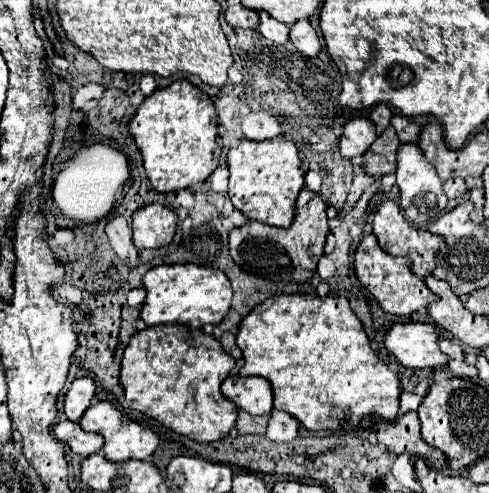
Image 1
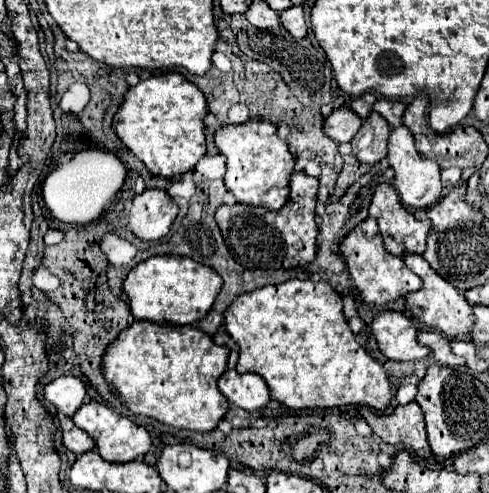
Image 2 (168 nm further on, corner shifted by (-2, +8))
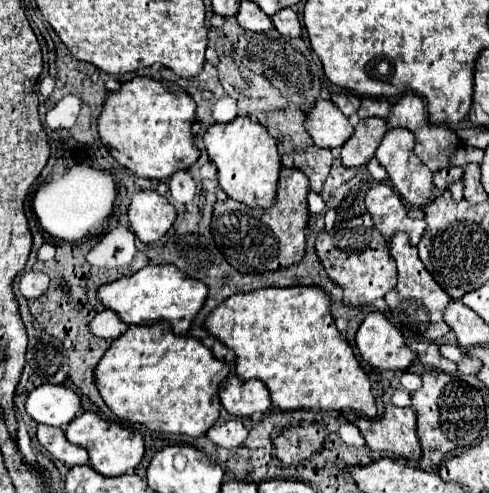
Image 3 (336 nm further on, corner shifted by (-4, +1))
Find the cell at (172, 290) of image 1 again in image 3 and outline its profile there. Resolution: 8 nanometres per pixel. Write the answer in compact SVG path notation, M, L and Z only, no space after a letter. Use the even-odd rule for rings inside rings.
M147 265L131 277L105 283L99 289L99 299L107 309L113 309L127 325L145 325L153 321L169 321L173 333L185 335L195 315L201 311L207 299L209 287L203 281L183 275L175 265Z

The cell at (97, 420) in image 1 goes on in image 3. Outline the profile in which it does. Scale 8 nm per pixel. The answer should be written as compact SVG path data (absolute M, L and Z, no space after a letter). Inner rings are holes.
M85 411L83 415L77 415L69 423L69 427L65 429L65 435L71 443L81 445L89 451L89 459L91 459L93 469L105 477L119 477L119 475L135 471L135 467L141 463L141 459L145 455L145 443L139 433L129 431L121 425L107 423L105 419L101 419L93 411Z

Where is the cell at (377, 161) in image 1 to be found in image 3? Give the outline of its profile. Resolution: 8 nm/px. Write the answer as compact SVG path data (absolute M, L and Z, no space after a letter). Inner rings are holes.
M369 117L361 119L355 125L355 133L351 139L341 147L341 161L345 167L363 167L369 159L375 157L377 145L381 143L383 135L387 133L385 119Z

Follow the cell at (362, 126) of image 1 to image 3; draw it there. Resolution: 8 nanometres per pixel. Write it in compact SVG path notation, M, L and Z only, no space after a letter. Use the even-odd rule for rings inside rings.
M327 99L317 101L317 105L307 113L305 127L313 141L319 147L343 147L353 135L353 125L349 119L339 111L339 107Z

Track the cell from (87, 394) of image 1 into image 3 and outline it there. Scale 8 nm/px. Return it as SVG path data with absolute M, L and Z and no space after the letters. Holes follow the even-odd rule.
M41 385L29 393L25 409L37 423L65 429L81 409L81 399L65 385Z

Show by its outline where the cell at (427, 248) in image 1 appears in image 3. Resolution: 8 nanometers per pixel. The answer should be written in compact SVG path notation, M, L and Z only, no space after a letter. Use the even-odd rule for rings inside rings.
M373 185L365 195L365 207L371 213L373 223L377 231L385 237L385 241L393 239L393 235L399 231L407 233L409 243L413 243L413 247L421 241L425 223L415 221L407 215L407 205L389 185Z

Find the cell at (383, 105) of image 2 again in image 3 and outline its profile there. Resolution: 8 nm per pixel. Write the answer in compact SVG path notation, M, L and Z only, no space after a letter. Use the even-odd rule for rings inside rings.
M363 99L361 109L357 111L357 115L361 119L367 119L367 117L387 119L389 117L389 111L391 111L391 103L385 101L385 99Z

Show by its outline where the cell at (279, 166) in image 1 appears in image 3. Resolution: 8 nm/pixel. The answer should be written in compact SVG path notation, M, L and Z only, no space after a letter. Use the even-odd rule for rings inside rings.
M237 117L235 121L211 125L203 135L209 159L217 165L221 189L235 201L247 203L249 207L269 209L277 201L277 179L281 171L281 153L277 141L269 137L267 129L251 121L249 117Z

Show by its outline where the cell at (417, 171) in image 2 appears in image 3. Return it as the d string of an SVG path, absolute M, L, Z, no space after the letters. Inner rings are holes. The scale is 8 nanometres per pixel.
M389 129L387 135L383 137L381 145L377 147L375 159L387 169L389 173L389 181L393 185L393 189L413 207L423 207L425 203L431 201L431 193L433 193L433 173L421 163L421 159L417 159L417 155L413 153L413 133L405 131L405 129Z

